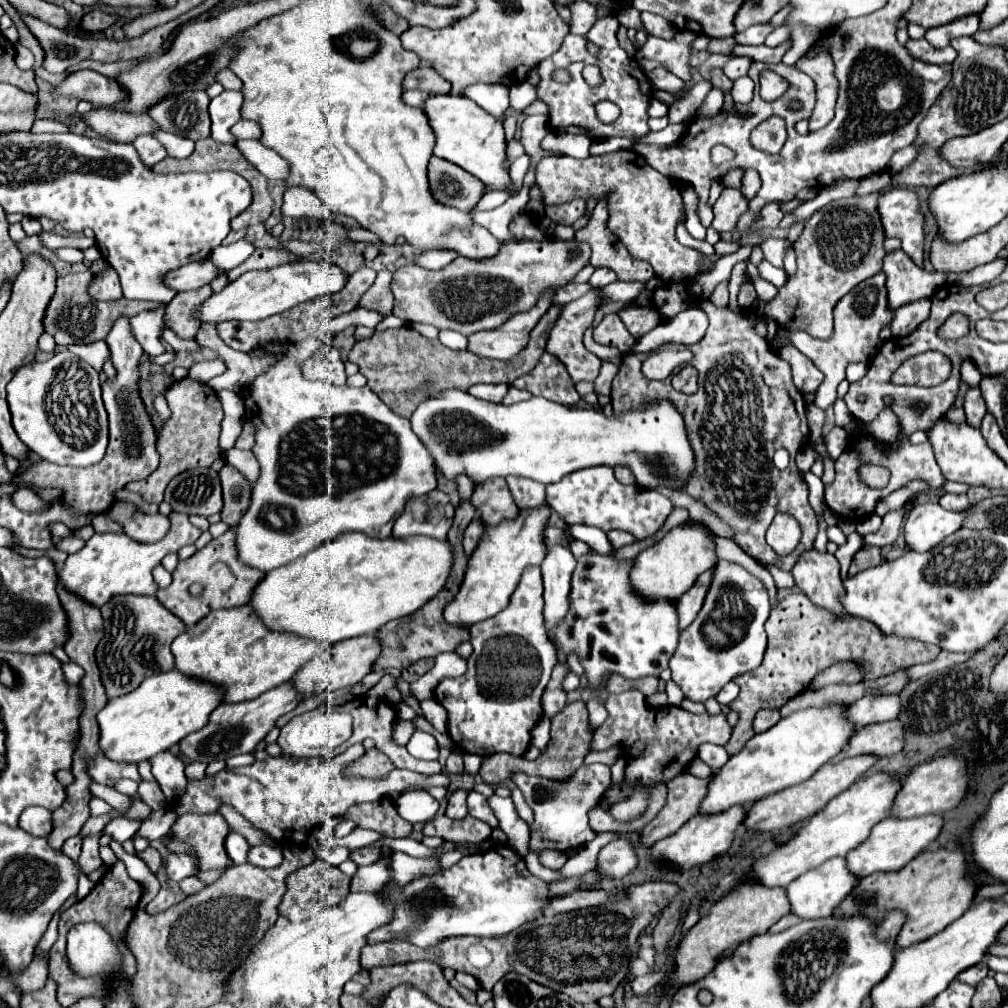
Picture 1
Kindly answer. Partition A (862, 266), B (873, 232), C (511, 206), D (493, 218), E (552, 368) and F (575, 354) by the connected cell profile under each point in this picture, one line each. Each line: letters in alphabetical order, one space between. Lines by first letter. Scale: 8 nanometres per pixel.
A B
C D
E
F

